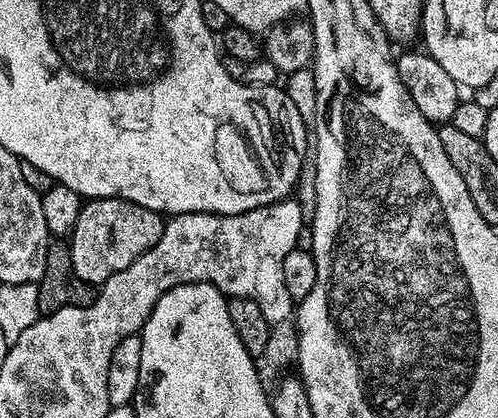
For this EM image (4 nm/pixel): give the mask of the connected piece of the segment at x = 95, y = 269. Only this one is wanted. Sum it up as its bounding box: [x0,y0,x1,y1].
[68,198,163,288]

